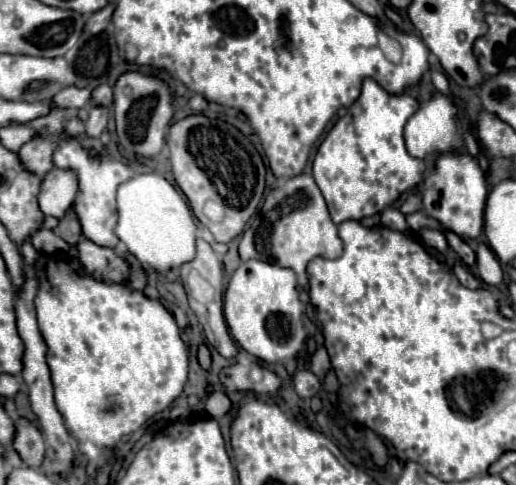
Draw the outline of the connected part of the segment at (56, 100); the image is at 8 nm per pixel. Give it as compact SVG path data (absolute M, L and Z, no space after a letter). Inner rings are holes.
M88 85L84 89L62 87L60 91L54 93L52 103L58 105L60 109L80 109L80 107L86 107L90 103L90 93L92 93L92 85Z

